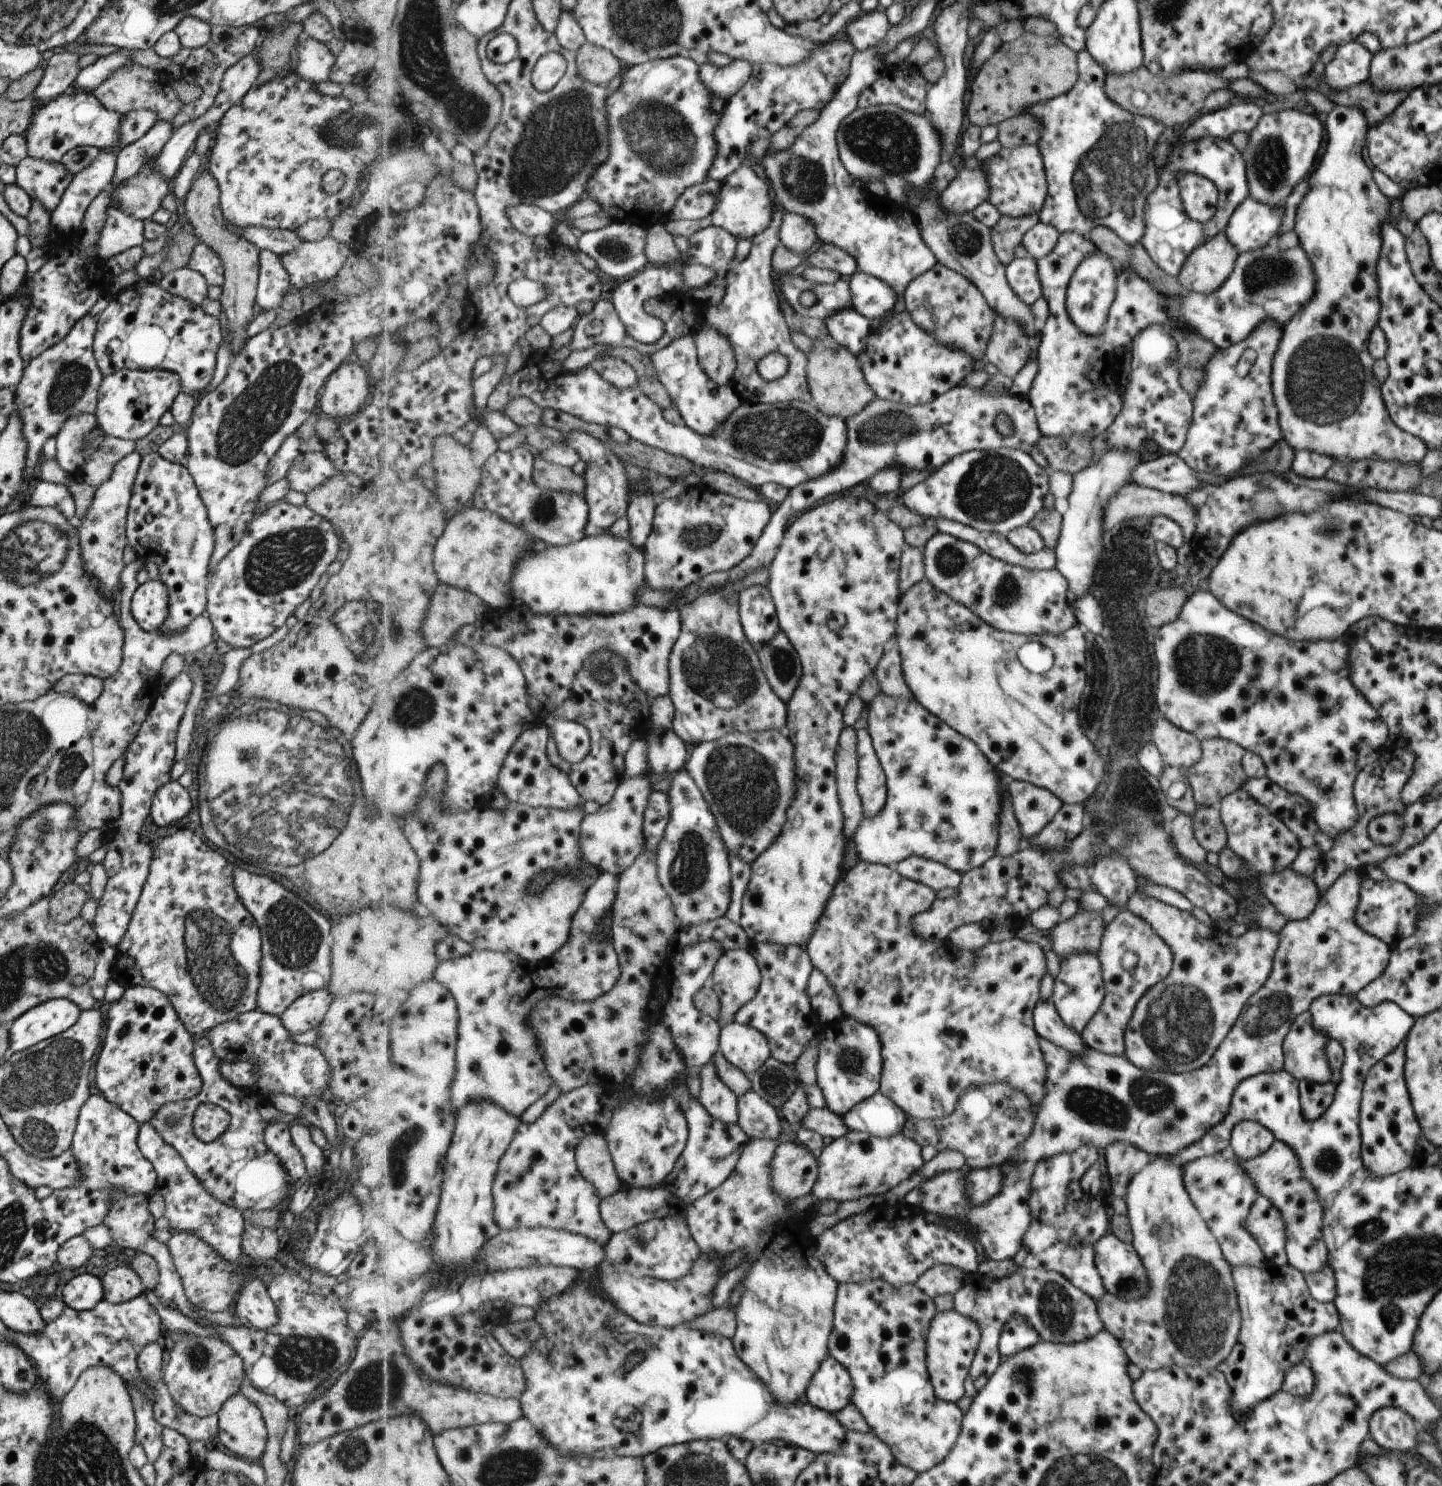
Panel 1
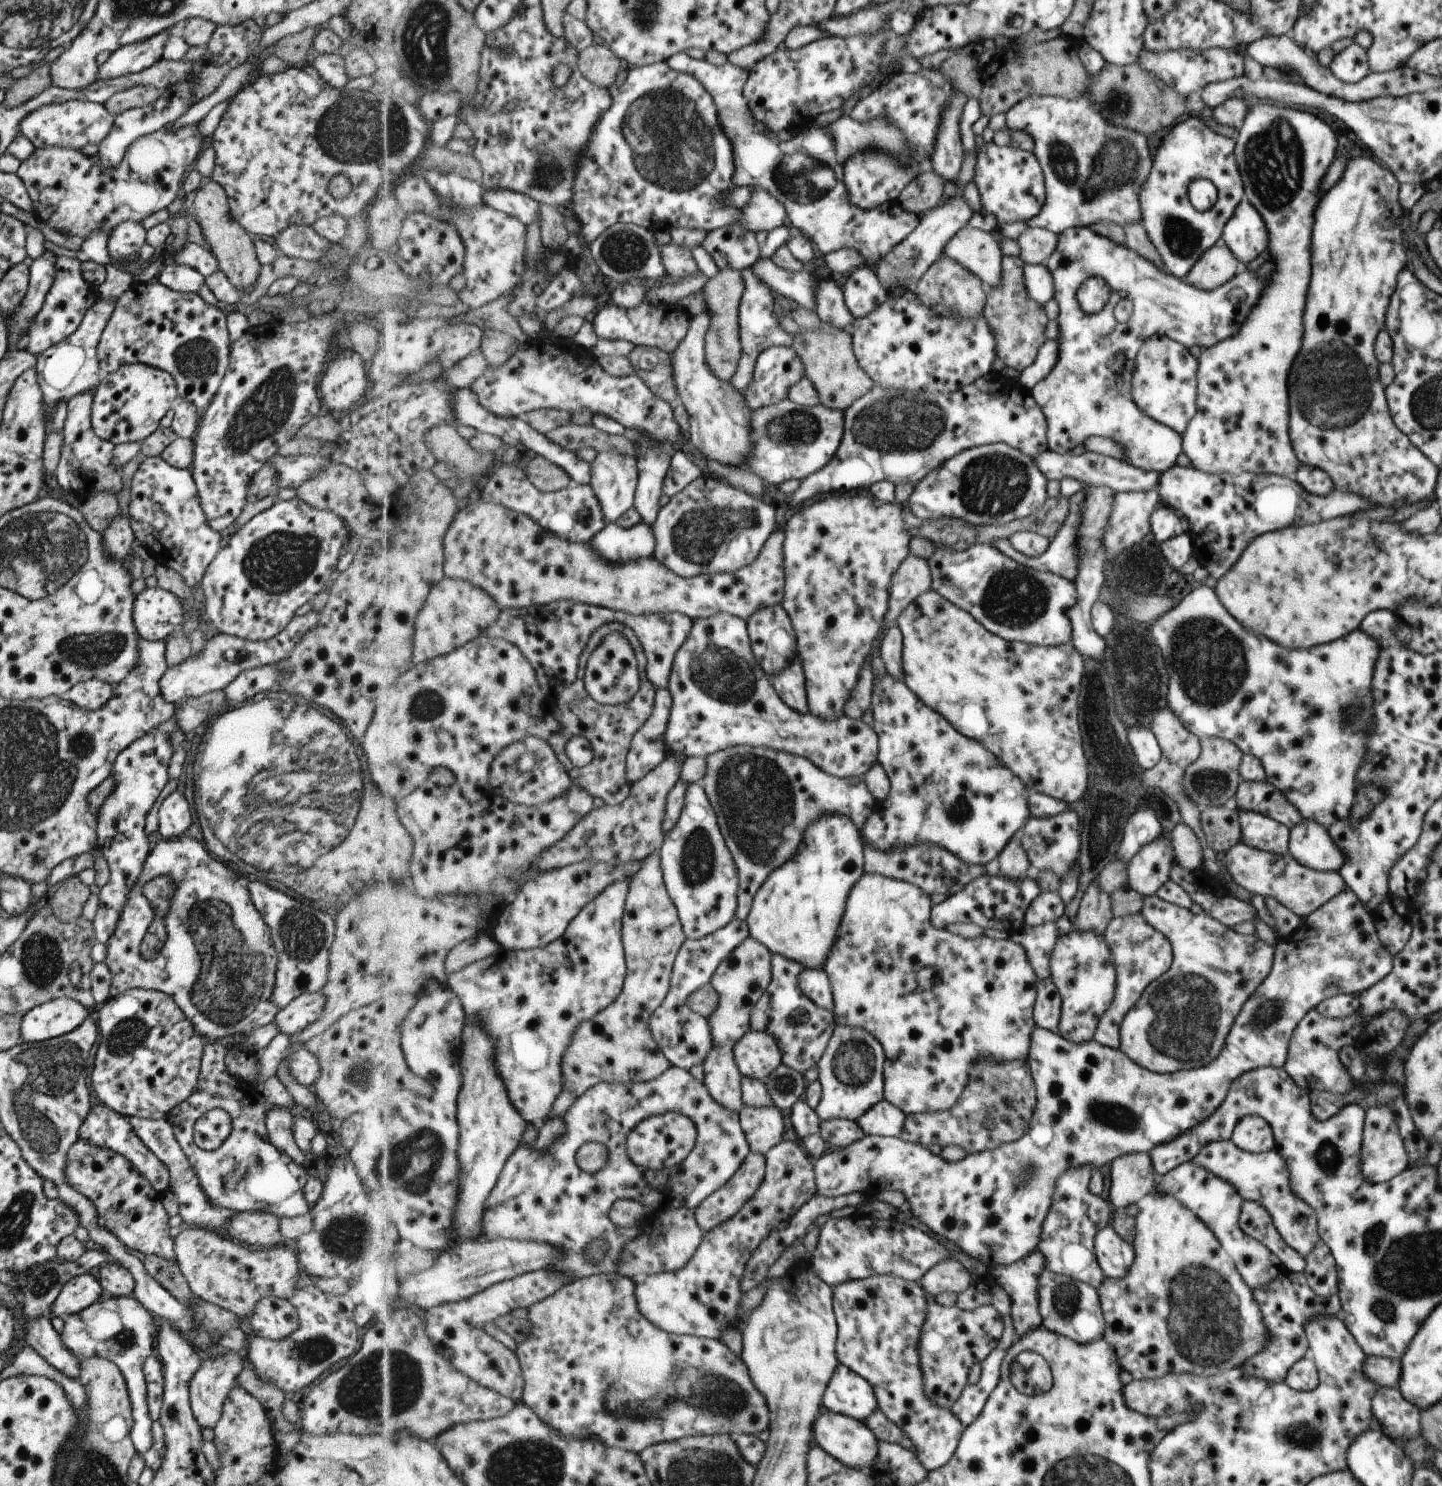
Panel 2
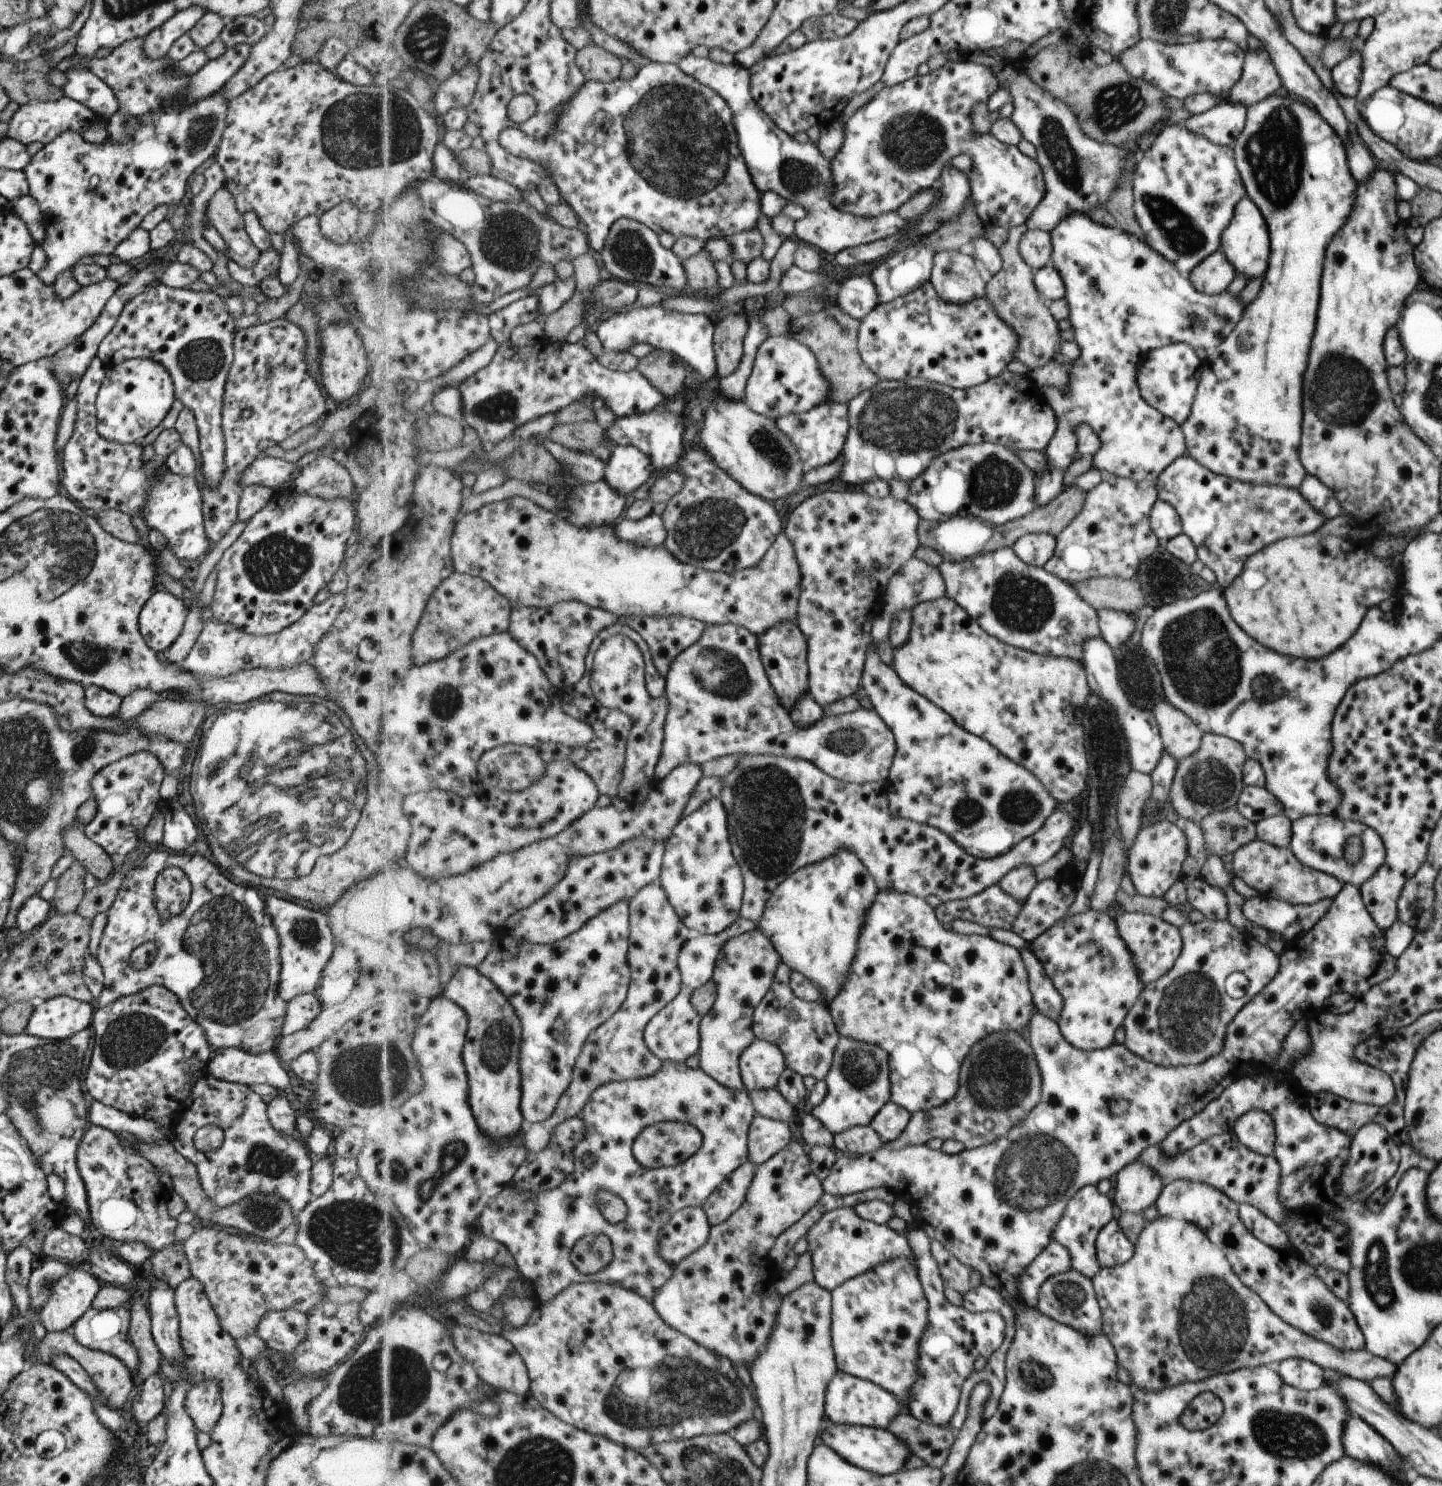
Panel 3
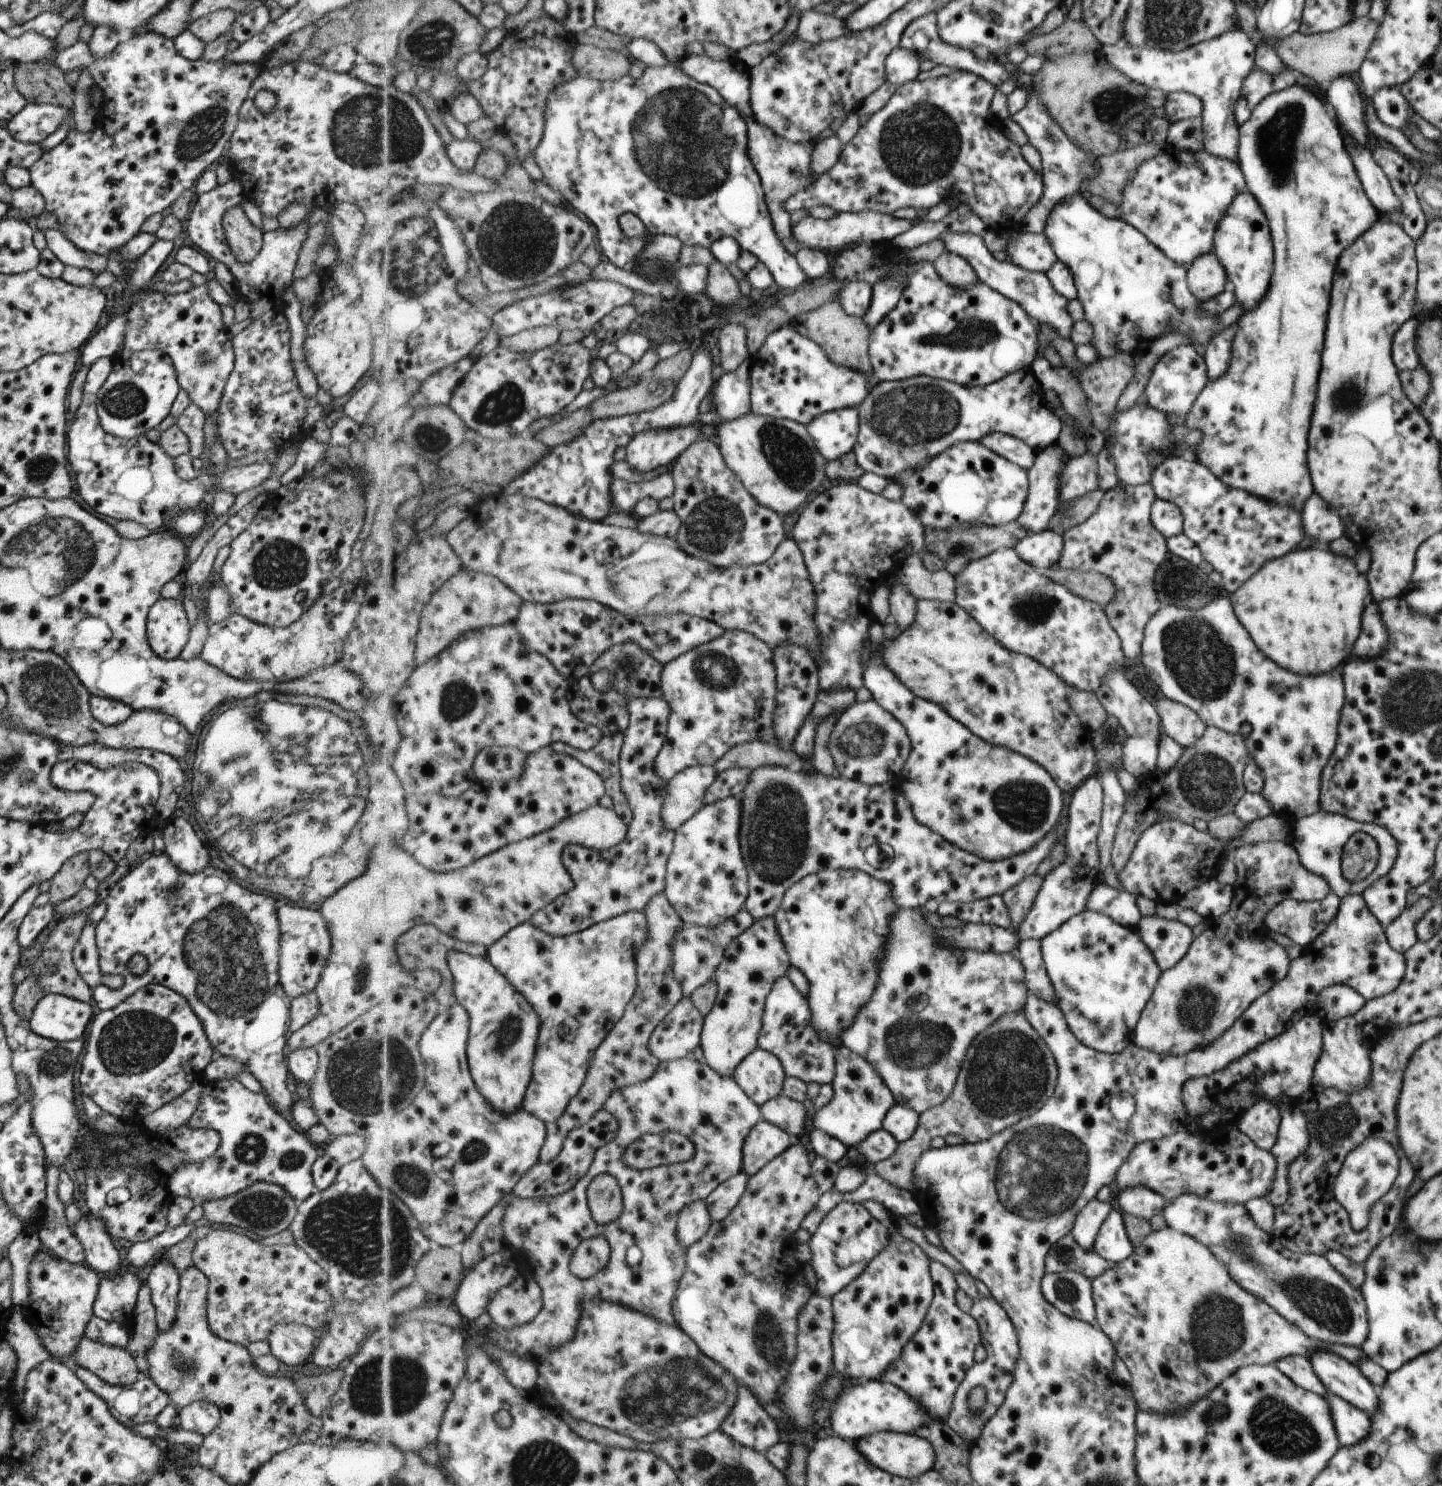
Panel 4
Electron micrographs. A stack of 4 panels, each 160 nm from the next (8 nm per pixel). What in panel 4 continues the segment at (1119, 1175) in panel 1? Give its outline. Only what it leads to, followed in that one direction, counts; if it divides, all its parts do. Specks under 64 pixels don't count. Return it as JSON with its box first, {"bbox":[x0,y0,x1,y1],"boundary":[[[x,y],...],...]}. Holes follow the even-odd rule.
{"bbox":[1117,1186,1165,1221],"boundary":[[[1127,1186],[1117,1194],[1117,1204],[1123,1214],[1128,1213],[1145,1221],[1160,1214],[1165,1206],[1164,1199],[1145,1186]]]}

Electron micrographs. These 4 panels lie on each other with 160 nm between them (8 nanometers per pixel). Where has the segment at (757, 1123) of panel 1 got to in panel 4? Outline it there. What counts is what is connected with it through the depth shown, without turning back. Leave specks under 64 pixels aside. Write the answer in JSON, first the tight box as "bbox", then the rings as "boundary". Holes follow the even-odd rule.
{"bbox":[744,1120,796,1177],"boundary":[[[762,1120],[757,1124],[752,1134],[749,1134],[744,1146],[745,1174],[753,1177],[757,1172],[781,1157],[796,1139],[789,1132],[771,1122]]]}

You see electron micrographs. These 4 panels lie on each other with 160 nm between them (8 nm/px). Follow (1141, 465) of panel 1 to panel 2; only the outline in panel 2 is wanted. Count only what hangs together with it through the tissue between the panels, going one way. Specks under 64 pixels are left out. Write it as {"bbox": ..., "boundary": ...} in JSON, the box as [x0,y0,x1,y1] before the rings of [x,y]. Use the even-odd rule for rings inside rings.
{"bbox":[1033,448,1160,493],"boundary":[[[1047,448],[1045,452],[1041,452],[1033,460],[1039,467],[1039,470],[1043,472],[1045,478],[1049,480],[1059,481],[1061,478],[1073,478],[1073,480],[1080,481],[1083,486],[1107,487],[1114,493],[1155,489],[1160,475],[1153,471],[1139,470],[1125,461],[1100,455],[1099,453],[1090,453],[1089,451],[1085,451],[1079,456],[1073,456],[1071,453],[1060,455]]]}

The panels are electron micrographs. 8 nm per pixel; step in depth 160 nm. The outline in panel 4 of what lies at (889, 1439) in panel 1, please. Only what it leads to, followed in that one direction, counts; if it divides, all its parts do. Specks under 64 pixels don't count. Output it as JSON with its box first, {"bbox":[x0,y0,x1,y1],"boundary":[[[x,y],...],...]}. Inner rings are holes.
{"bbox":[832,1240,935,1381],"boundary":[[[911,1240],[905,1246],[889,1244],[860,1278],[832,1299],[834,1368],[851,1380],[883,1381],[887,1370],[924,1326],[933,1298],[935,1282],[925,1250]]]}

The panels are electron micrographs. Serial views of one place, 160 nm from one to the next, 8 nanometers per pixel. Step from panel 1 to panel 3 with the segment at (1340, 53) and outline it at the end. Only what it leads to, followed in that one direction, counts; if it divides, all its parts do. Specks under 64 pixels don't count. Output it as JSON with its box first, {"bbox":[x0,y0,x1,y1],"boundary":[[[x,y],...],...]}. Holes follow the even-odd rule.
{"bbox":[1330,49,1360,97],"boundary":[[[1359,49],[1355,50],[1349,57],[1344,58],[1337,66],[1330,70],[1332,90],[1344,97],[1353,97],[1357,94],[1360,81]]]}

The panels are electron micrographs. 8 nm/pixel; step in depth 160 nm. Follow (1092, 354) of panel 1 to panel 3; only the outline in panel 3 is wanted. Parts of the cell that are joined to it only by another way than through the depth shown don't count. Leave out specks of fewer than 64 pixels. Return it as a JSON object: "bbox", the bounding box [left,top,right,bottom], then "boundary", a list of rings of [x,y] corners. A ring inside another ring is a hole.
{"bbox":[1036,213,1244,507],"boundary":[[[1069,213],[1067,217],[1063,217],[1059,224],[1055,228],[1051,229],[1052,243],[1052,261],[1055,270],[1060,274],[1062,278],[1065,294],[1063,298],[1068,304],[1068,320],[1073,328],[1073,341],[1079,347],[1080,356],[1069,364],[1069,385],[1068,390],[1063,393],[1060,390],[1054,389],[1053,387],[1043,387],[1045,395],[1045,403],[1047,403],[1057,416],[1057,430],[1051,440],[1048,442],[1045,451],[1047,458],[1047,466],[1044,473],[1036,473],[1036,503],[1037,507],[1044,507],[1051,502],[1063,489],[1063,472],[1065,472],[1067,466],[1072,463],[1073,453],[1076,452],[1076,435],[1073,432],[1073,428],[1081,422],[1085,422],[1087,426],[1097,435],[1100,442],[1100,447],[1097,450],[1095,457],[1095,464],[1099,469],[1103,469],[1105,475],[1111,475],[1114,477],[1125,477],[1134,481],[1151,481],[1160,476],[1161,472],[1171,465],[1177,457],[1180,457],[1183,452],[1187,449],[1187,445],[1184,442],[1184,433],[1180,429],[1180,425],[1173,422],[1170,418],[1162,415],[1157,409],[1151,408],[1141,398],[1137,383],[1136,383],[1136,372],[1140,365],[1140,361],[1144,358],[1145,354],[1150,350],[1171,344],[1171,343],[1187,343],[1191,348],[1203,348],[1206,352],[1210,352],[1216,348],[1220,342],[1228,336],[1229,333],[1235,328],[1237,321],[1240,320],[1240,314],[1244,312],[1244,306],[1241,304],[1241,300],[1233,295],[1225,293],[1219,293],[1216,295],[1206,295],[1197,291],[1193,288],[1192,283],[1188,281],[1188,277],[1181,275],[1173,266],[1172,262],[1169,262],[1163,255],[1157,254],[1144,240],[1137,238],[1134,234],[1129,234],[1122,231],[1119,227],[1110,227],[1102,225],[1101,223],[1095,222],[1092,218],[1089,218],[1088,214],[1085,213]]]}

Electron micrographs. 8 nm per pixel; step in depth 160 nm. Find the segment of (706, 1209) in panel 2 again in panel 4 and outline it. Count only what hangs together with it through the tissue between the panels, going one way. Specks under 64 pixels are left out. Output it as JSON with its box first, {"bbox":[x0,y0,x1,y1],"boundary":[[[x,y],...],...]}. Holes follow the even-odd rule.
{"bbox":[707,1172,751,1221],"boundary":[[[741,1172],[723,1182],[707,1199],[709,1214],[713,1221],[725,1221],[744,1198],[751,1176]]]}

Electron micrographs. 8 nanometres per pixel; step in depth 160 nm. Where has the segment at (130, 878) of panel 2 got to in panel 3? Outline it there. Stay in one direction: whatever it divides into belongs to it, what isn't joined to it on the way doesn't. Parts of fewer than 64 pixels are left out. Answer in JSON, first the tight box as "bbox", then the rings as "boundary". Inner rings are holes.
{"bbox":[83,752,164,868],"boundary":[[[146,752],[111,761],[100,768],[90,780],[96,811],[91,819],[83,826],[84,835],[100,846],[112,862],[113,868],[126,866],[128,852],[131,852],[140,840],[143,840],[143,829],[157,810],[159,802],[159,787],[164,772],[160,762]]]}

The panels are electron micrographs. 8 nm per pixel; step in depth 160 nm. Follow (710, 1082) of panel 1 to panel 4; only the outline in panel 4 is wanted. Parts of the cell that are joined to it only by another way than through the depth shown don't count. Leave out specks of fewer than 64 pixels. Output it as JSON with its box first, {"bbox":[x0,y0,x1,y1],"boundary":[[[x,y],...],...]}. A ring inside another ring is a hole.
{"bbox":[701,915,792,1076],"boundary":[[[773,915],[755,922],[752,929],[729,944],[724,962],[716,971],[714,978],[718,983],[718,996],[716,1005],[705,1016],[701,1048],[705,1062],[721,1076],[734,1076],[737,1066],[741,1066],[741,1062],[759,1048],[769,994],[792,966],[777,926],[779,924]]]}

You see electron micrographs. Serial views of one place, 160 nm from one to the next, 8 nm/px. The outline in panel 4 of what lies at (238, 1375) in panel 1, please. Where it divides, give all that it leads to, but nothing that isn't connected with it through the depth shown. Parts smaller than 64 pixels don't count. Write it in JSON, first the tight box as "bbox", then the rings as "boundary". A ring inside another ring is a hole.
{"bbox":[177,1400,219,1437],"boundary":[[[203,1400],[183,1406],[177,1414],[179,1428],[205,1437],[219,1421],[219,1408]]]}

